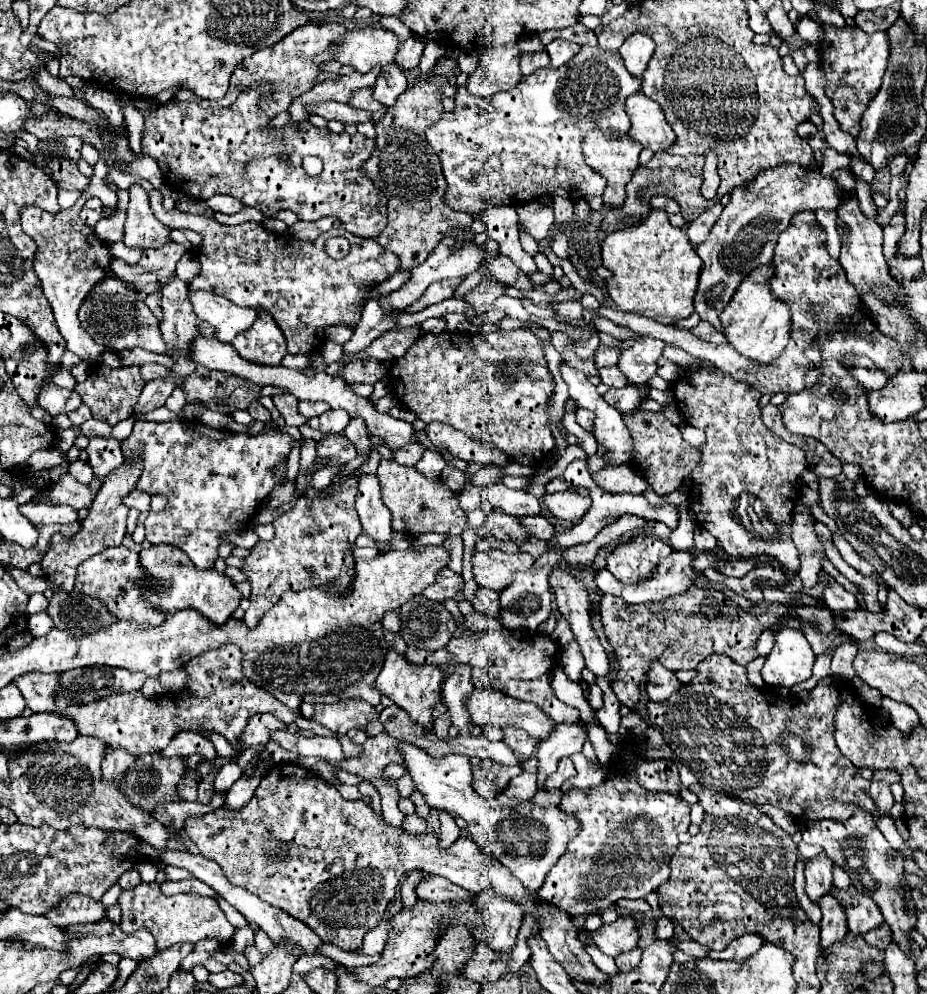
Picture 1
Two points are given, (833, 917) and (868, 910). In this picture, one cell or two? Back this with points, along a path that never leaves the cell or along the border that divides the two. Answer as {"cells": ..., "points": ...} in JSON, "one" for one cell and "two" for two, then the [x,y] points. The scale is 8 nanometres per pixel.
{"cells":"two","points":[[832,890],[837,900],[844,906],[849,930]]}

